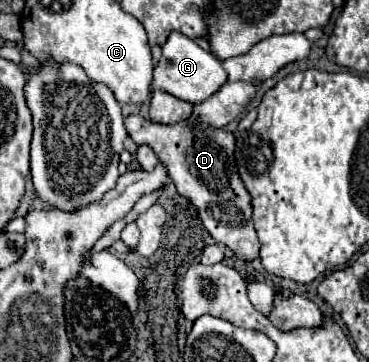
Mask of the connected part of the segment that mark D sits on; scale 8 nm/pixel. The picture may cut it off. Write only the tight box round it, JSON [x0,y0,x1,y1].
[125,115,259,261]

